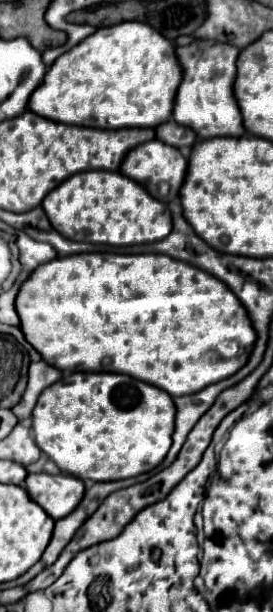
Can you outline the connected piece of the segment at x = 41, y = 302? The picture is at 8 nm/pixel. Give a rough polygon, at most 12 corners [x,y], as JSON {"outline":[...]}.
{"outline":[[155,253],[57,257],[21,285],[57,369],[173,397],[257,331],[223,281]]}

